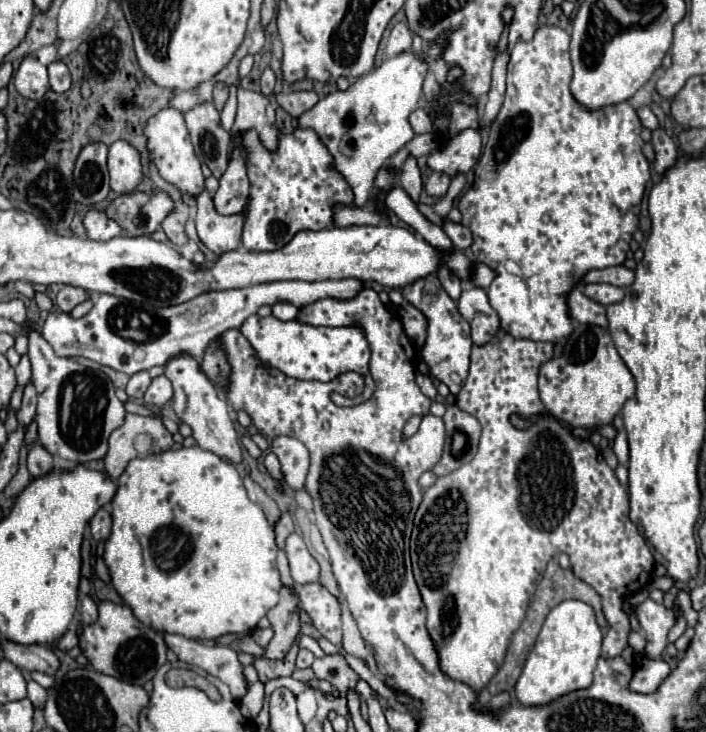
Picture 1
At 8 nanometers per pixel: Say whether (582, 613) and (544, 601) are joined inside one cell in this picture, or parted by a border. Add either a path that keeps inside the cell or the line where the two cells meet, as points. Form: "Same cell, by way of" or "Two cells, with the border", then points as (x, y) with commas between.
Two cells, with the border (541, 629), (545, 618), (547, 618), (549, 612), (557, 604), (565, 600), (575, 599), (586, 602), (593, 608), (596, 621), (602, 633)

